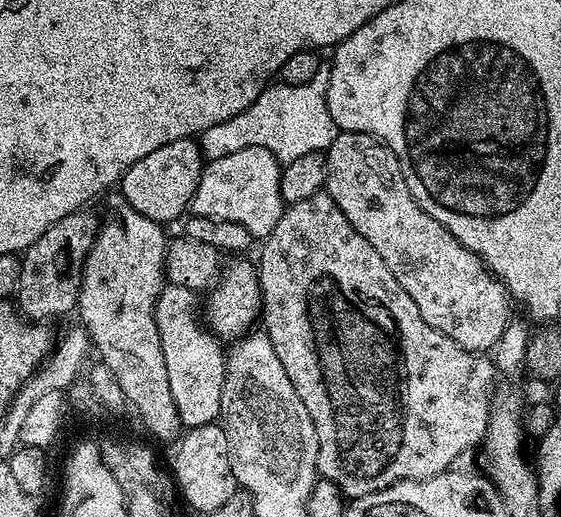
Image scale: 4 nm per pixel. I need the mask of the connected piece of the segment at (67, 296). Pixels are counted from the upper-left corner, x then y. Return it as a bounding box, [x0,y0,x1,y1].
[17,209,100,321]

